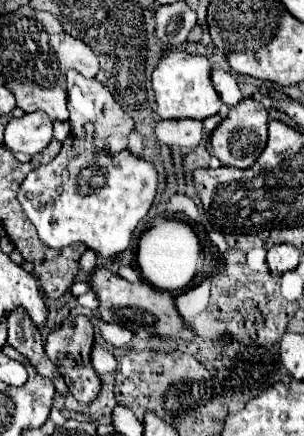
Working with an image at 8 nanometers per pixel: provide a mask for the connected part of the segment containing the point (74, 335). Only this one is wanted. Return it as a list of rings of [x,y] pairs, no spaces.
[[[86,316],[66,318],[56,330],[52,330],[48,334],[46,344],[44,344],[44,350],[46,350],[48,358],[56,364],[56,368],[62,374],[70,394],[78,402],[84,402],[84,404],[92,402],[100,392],[100,378],[98,378],[96,370],[92,368],[92,360],[90,360],[92,344],[94,344],[94,326]]]

